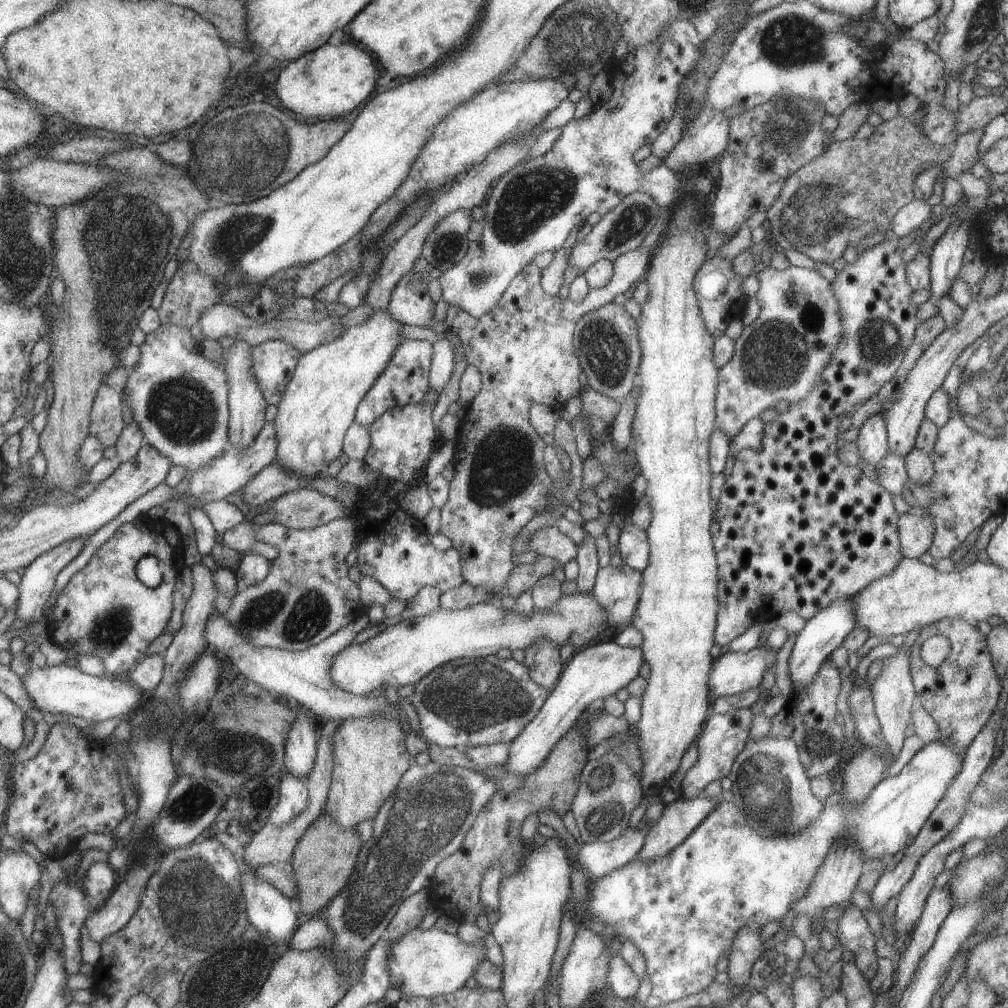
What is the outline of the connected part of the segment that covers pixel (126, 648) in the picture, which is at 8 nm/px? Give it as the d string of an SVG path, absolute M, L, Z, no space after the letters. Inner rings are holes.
M141 516L119 526L115 534L97 548L85 567L71 576L53 604L56 620L49 623L48 635L51 641L75 656L99 658L105 673L125 678L136 662L143 658L147 646L165 631L172 612L175 579L184 566L184 549L178 530L164 518L151 520ZM149 556L155 556L162 563L162 580L157 587L145 587L136 576L139 558Z

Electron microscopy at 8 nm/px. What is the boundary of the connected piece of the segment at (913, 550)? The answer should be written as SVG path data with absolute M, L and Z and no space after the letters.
M911 507L899 515L898 536L900 552L907 559L918 559L931 547L934 536L933 519L925 509Z

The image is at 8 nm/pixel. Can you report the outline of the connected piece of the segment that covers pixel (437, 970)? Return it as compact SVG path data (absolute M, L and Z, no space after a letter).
M416 927L398 942L390 943L390 987L399 990L401 995L426 998L456 992L475 973L478 965L484 962L490 942L467 943L444 930L420 930Z

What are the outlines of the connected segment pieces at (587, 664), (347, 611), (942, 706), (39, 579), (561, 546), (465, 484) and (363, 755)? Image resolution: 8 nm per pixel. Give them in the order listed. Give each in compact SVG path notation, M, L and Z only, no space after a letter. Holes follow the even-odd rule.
M611 637L575 650L571 660L565 663L557 683L549 690L537 715L510 741L507 762L501 767L505 766L509 773L515 775L523 776L534 772L591 702L614 695L638 676L641 657L639 647L622 648Z
M340 517L315 529L287 529L276 522L262 526L242 523L234 525L222 535L223 547L236 552L248 553L255 542L274 546L278 550L279 555L271 561L265 579L243 591L237 591L231 598L231 605L221 615L232 628L235 628L239 636L246 639L254 648L270 647L303 651L321 643L339 628L365 614L364 606L359 600L358 584L349 580L348 568L344 562L350 550L354 550L355 536L357 536L357 529L351 517Z
M958 617L943 618L921 627L910 647L910 676L916 693L916 705L923 707L940 730L941 737L937 741L955 751L967 749L996 710L1001 690L1001 682L993 671L986 646L986 636L977 630L975 624ZM934 635L942 635L950 643L947 658L936 668L925 664L920 654L921 644Z
M80 537L59 544L55 549L41 554L36 560L33 560L32 564L26 567L25 573L21 577L21 582L16 586L19 597L16 603L15 619L22 620L26 623L23 629L36 623L43 617L43 606L52 592L57 575L79 554L87 539L88 537Z
M556 524L551 527L538 529L529 538L529 550L537 555L554 559L556 562L565 562L576 559L578 547L572 540L559 532Z
M651 246L648 251L633 249L621 254L612 263L610 282L603 287L589 289L579 304L574 304L568 298L561 301L558 294L545 295L540 288L540 271L531 262L516 274L499 301L481 317L470 316L450 305L447 308L445 319L439 327L450 331L461 342L466 365L472 365L479 372L481 387L467 406L465 415L459 420L460 428L454 440L456 452L452 463L455 475L448 483L448 500L440 509L438 530L451 541L452 548L457 550L463 581L473 589L482 589L489 597L504 595L507 578L514 568L511 562L512 537L531 518L543 512L548 502L546 490L550 489L551 480L542 460L546 444L529 423L530 407L534 403L540 403L559 408L570 398L580 396L583 386L578 381L578 376L582 369L574 354L574 325L579 318L605 307L615 296L627 292L630 285L645 281L653 252L654 246Z
M382 717L351 718L340 722L332 735L332 776L328 796L321 813L327 814L341 829L355 829L362 821L374 818L384 801L393 793L401 776L410 768L412 760L405 748L406 735L399 721Z

